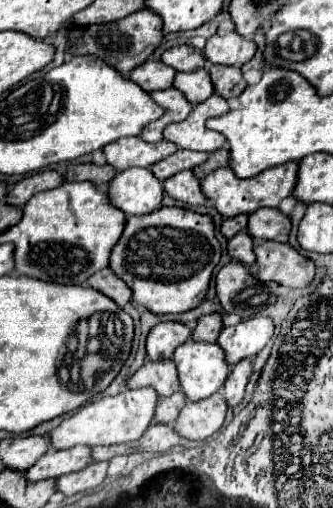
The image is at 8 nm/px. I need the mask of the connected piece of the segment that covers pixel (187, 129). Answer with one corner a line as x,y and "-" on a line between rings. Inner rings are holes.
212,95
204,103
196,105
182,123
172,123
164,129
164,139
174,141
180,149
192,149
192,151
206,151
212,153
216,149
222,149
226,145
226,137
218,131
206,129
206,119
220,117
228,113
228,101
220,95

